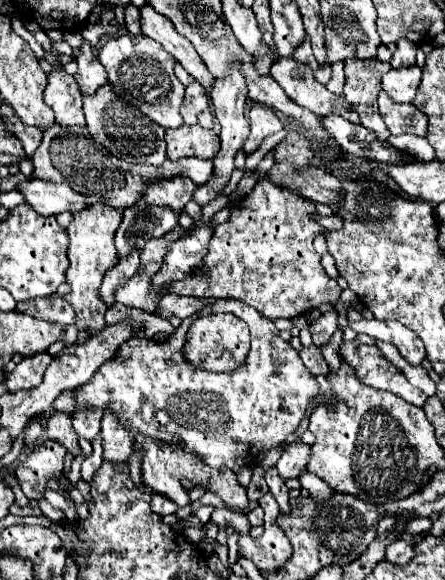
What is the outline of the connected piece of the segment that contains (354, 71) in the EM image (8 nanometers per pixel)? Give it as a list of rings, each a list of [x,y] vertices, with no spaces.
[[[348,60],[344,66],[346,84],[344,98],[360,114],[362,126],[372,130],[380,140],[388,140],[388,128],[380,120],[376,96],[382,90],[382,76],[390,70],[388,62],[372,60]]]

